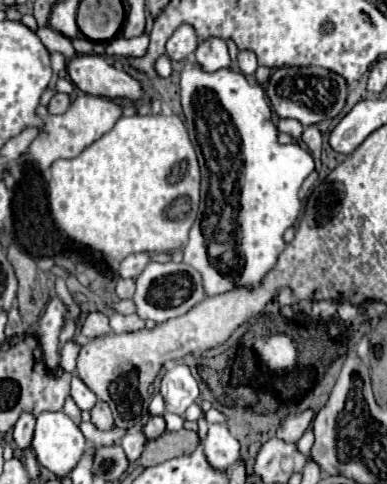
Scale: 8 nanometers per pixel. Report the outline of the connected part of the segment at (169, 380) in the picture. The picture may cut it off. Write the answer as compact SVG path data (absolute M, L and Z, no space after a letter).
M175 365L161 379L161 395L169 413L183 415L185 409L199 397L197 381L193 379L187 365Z

